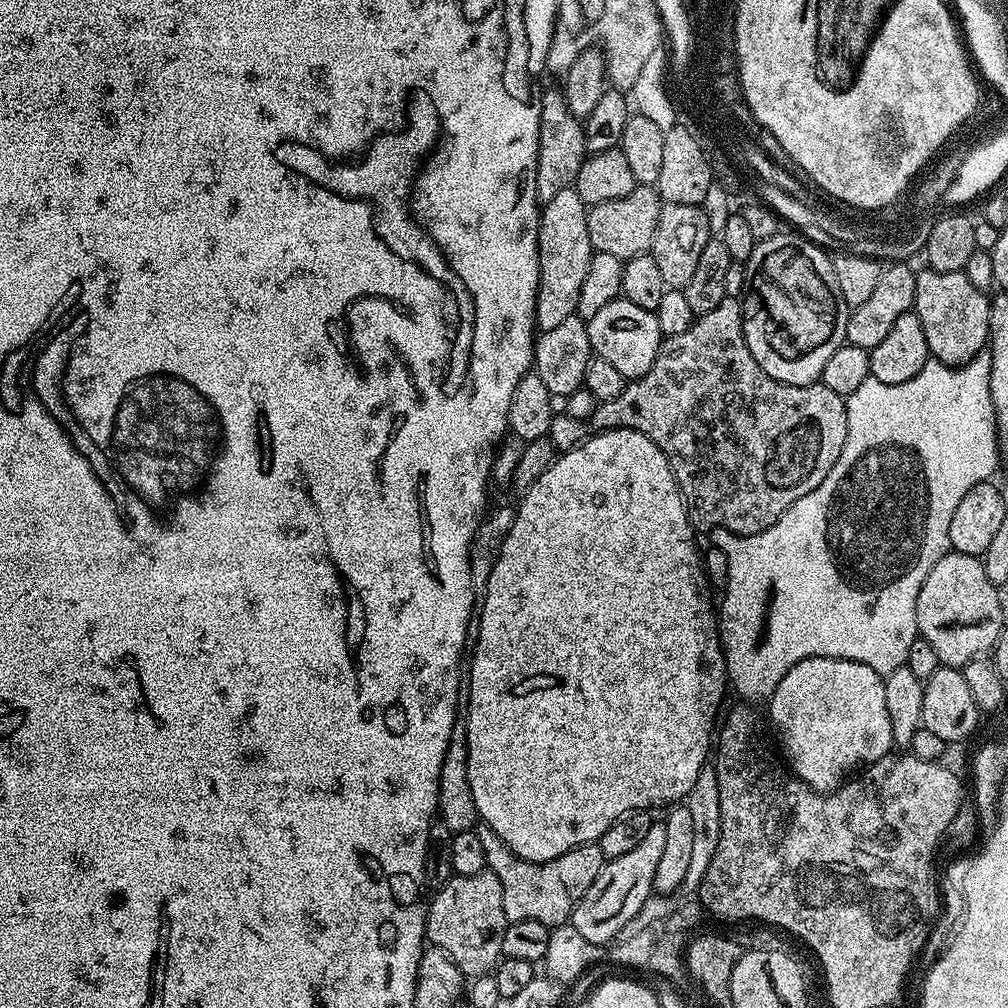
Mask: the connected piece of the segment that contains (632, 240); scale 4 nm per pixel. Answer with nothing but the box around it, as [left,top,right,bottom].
[588,186,661,261]

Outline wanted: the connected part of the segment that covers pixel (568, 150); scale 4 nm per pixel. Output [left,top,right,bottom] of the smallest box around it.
[536,87,586,202]

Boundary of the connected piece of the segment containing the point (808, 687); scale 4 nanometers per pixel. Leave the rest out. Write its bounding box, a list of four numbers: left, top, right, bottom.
[766,658,893,792]

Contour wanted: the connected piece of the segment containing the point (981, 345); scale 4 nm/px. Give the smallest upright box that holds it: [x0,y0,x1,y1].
[914,267,991,364]

